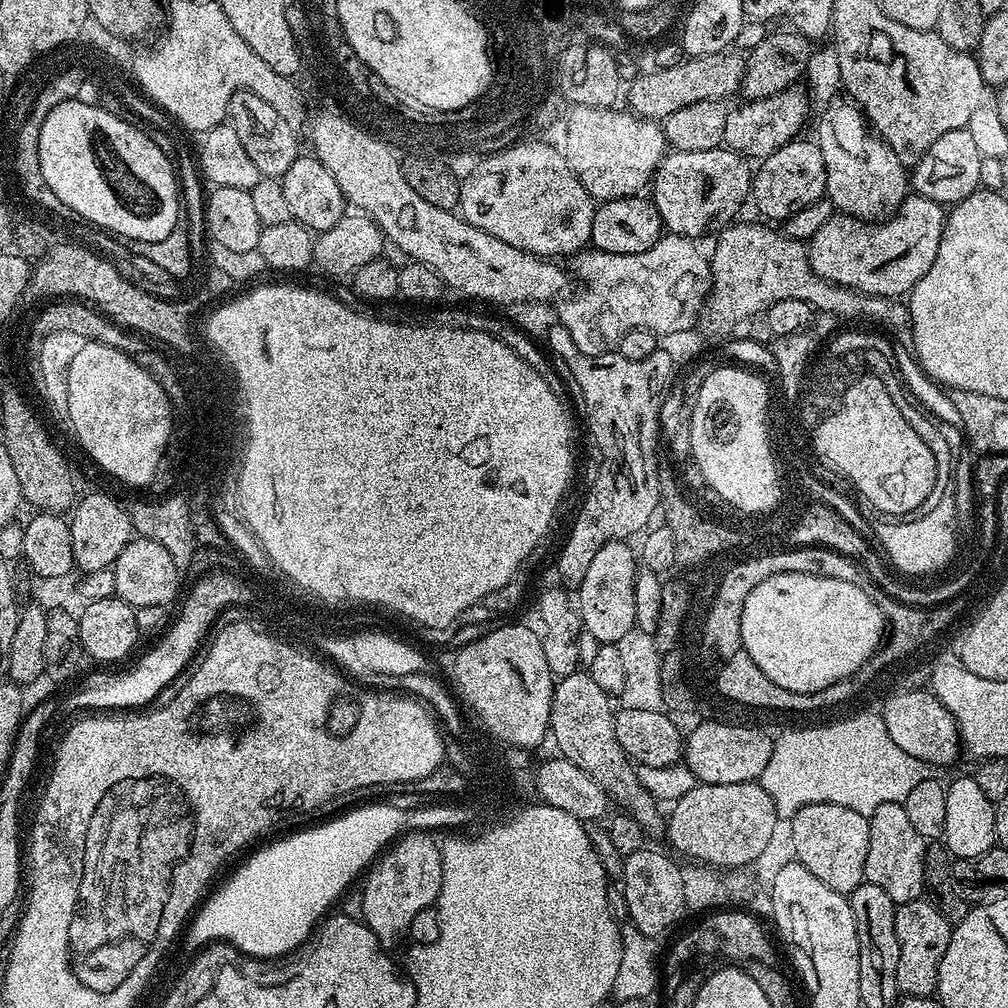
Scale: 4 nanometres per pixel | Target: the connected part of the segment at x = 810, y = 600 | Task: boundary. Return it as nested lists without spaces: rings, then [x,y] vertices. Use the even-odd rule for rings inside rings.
[[[809,572],[774,573],[766,578],[746,598],[738,626],[742,652],[750,656],[766,678],[796,692],[822,690],[857,672],[871,656],[875,656],[886,632],[884,616],[868,593],[850,582],[815,576]]]

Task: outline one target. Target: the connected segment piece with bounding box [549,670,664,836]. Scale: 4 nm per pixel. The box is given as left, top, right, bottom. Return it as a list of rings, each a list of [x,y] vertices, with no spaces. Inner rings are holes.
[[[577,670],[561,677],[553,687],[549,731],[561,757],[588,773],[613,803],[618,802],[623,807],[621,809],[642,826],[645,835],[652,836],[664,826],[663,817],[658,814],[660,806],[639,784],[635,767],[617,740],[615,711],[610,700],[609,693],[585,671]]]

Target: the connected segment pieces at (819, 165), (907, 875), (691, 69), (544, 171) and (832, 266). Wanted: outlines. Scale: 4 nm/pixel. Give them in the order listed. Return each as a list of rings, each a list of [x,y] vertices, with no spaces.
[[[797,138],[786,146],[774,150],[774,154],[763,157],[759,161],[752,181],[751,199],[756,199],[756,208],[769,221],[787,221],[788,217],[798,214],[806,206],[825,199],[828,186],[826,184],[826,162],[822,158],[822,150],[815,139]]]
[[[903,803],[878,806],[870,813],[868,829],[870,846],[866,850],[865,881],[874,886],[882,886],[882,890],[890,894],[890,898],[897,906],[921,899],[926,892],[924,886],[926,841],[918,834],[918,830],[914,830]]]
[[[736,50],[710,54],[709,56],[694,56],[685,58],[681,64],[669,68],[657,67],[656,72],[645,71],[644,75],[631,81],[632,89],[627,89],[627,107],[635,115],[646,119],[663,122],[674,110],[682,110],[686,106],[694,106],[694,102],[707,100],[723,101],[724,96],[737,95],[740,92],[740,83],[744,77],[743,55],[739,56]]]
[[[525,147],[515,148],[515,151],[504,152],[498,155],[496,162],[502,172],[506,172],[502,182],[494,184],[496,198],[488,198],[488,218],[486,224],[480,222],[476,227],[486,234],[494,234],[494,238],[502,238],[502,242],[510,242],[523,252],[530,252],[534,256],[541,258],[560,258],[556,256],[565,256],[571,258],[578,252],[585,251],[592,244],[592,231],[594,230],[594,218],[598,207],[597,201],[593,200],[591,194],[582,186],[580,179],[570,170],[568,160],[564,157],[563,151],[556,150],[551,153],[546,150],[526,149]]]
[[[910,194],[899,212],[879,221],[837,214],[807,241],[808,261],[822,276],[869,296],[903,297],[926,274],[938,254],[946,225],[945,205],[919,194]]]

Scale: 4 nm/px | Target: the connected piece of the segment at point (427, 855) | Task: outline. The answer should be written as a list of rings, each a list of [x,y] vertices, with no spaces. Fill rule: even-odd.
[[[408,830],[403,833],[367,869],[362,886],[363,921],[378,938],[378,942],[391,946],[399,936],[408,931],[414,917],[422,910],[435,905],[442,890],[442,854],[435,835],[424,830]]]

